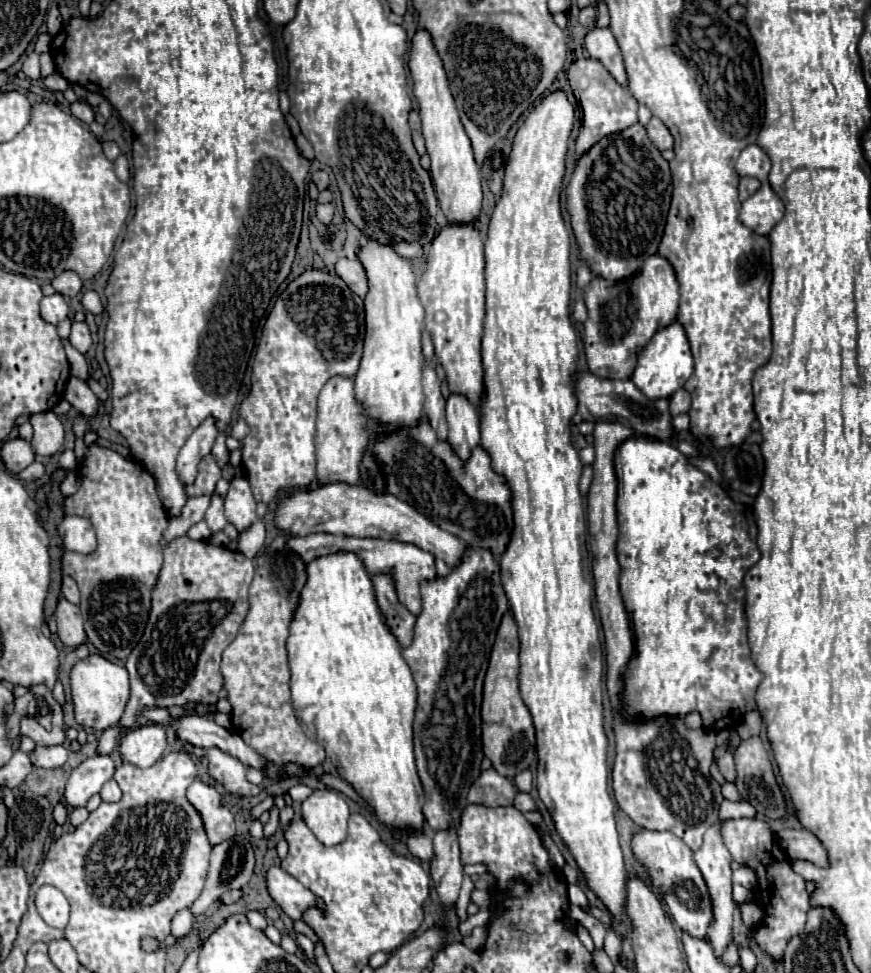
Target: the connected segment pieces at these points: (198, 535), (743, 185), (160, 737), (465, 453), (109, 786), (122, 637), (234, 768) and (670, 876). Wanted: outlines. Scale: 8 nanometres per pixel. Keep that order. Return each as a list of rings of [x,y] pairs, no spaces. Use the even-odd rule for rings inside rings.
[[[200,521],[200,523],[196,523],[194,527],[190,527],[188,537],[190,537],[190,539],[198,539],[198,541],[206,541],[206,539],[210,537],[210,529],[206,527],[204,521]]]
[[[742,177],[740,179],[740,201],[746,201],[750,195],[754,195],[758,191],[758,187],[762,187],[762,183],[758,179]]]
[[[144,725],[130,729],[120,739],[120,759],[136,767],[150,767],[162,759],[166,749],[166,731],[162,725]]]
[[[450,395],[446,401],[446,417],[450,447],[462,461],[470,459],[472,449],[480,445],[476,407],[464,395]]]
[[[110,779],[110,783],[106,783],[106,787],[102,787],[100,797],[102,797],[104,801],[118,801],[118,799],[122,797],[122,791],[120,791],[118,783],[116,783],[114,779]]]
[[[80,445],[78,455],[86,459],[80,469],[82,481],[80,481],[80,489],[74,495],[64,499],[64,511],[66,511],[66,515],[84,517],[94,525],[94,531],[98,535],[98,549],[90,555],[64,555],[62,571],[66,575],[74,577],[82,591],[80,611],[84,615],[88,641],[104,657],[126,659],[130,655],[130,651],[136,647],[136,643],[140,641],[142,631],[148,621],[150,593],[156,583],[158,571],[162,567],[160,537],[162,537],[164,529],[168,527],[168,515],[166,515],[162,501],[158,499],[154,477],[140,463],[134,463],[134,461],[118,455],[116,451],[104,449],[98,445],[90,445],[88,449],[84,449]]]
[[[190,743],[184,745],[184,749],[196,757],[208,757],[210,761],[210,767],[208,767],[208,773],[210,777],[220,783],[224,789],[228,789],[230,793],[236,793],[236,795],[242,795],[242,797],[254,797],[258,795],[258,787],[248,783],[244,773],[246,773],[246,767],[240,765],[238,761],[230,761],[228,753],[218,749],[218,747],[194,747]],[[232,763],[232,765],[228,765]]]
[[[646,829],[634,833],[630,845],[634,857],[648,869],[652,885],[658,889],[660,897],[668,905],[668,911],[672,919],[678,923],[678,927],[688,931],[692,937],[708,939],[706,931],[712,919],[712,905],[702,873],[694,863],[692,849],[670,831],[646,831]]]

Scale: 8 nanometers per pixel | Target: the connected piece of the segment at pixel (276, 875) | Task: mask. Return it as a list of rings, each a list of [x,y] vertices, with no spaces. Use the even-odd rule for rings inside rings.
[[[270,867],[268,875],[266,875],[266,883],[268,883],[270,897],[294,921],[300,921],[304,911],[310,907],[324,909],[324,903],[322,903],[322,899],[318,899],[318,895],[314,895],[310,889],[306,889],[300,881],[290,877],[280,867]]]

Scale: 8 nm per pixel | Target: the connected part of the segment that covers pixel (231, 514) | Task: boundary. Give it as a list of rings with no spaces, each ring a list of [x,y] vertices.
[[[234,477],[230,481],[230,489],[226,495],[226,519],[238,529],[238,533],[246,531],[256,519],[256,501],[252,497],[252,489],[246,479]]]

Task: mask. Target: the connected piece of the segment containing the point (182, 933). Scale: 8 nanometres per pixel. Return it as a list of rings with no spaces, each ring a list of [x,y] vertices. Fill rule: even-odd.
[[[190,907],[178,911],[172,919],[172,935],[176,937],[176,941],[182,941],[194,929],[194,923],[196,923],[196,917],[190,911]]]

